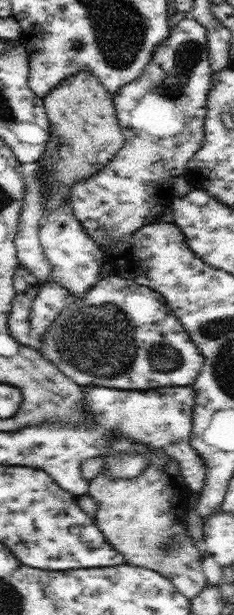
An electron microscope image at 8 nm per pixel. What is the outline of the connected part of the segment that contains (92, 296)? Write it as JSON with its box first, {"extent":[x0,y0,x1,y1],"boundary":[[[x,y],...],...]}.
{"extent":[35,273,204,390],"boundary":[[[115,273],[101,276],[84,298],[70,300],[53,325],[49,326],[44,342],[35,346],[75,383],[119,390],[187,387],[195,383],[204,364],[201,351],[166,304],[161,293]]]}

